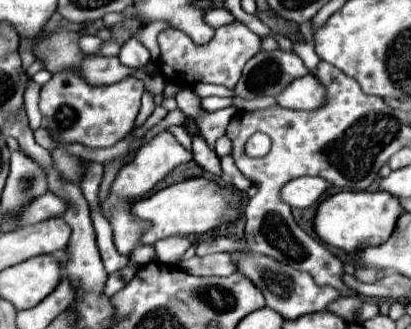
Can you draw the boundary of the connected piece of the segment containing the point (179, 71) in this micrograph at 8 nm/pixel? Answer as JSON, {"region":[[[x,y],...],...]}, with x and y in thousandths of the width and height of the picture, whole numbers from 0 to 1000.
{"region":[[[572,61],[560,73],[538,76],[523,88],[523,106],[509,131],[484,143],[460,143],[460,106],[445,94],[411,85],[387,106],[387,143],[392,143],[392,222],[416,252],[523,252],[547,258],[567,271],[577,246],[586,240],[586,216],[596,191],[630,161],[635,119],[606,94],[596,76]]]}

